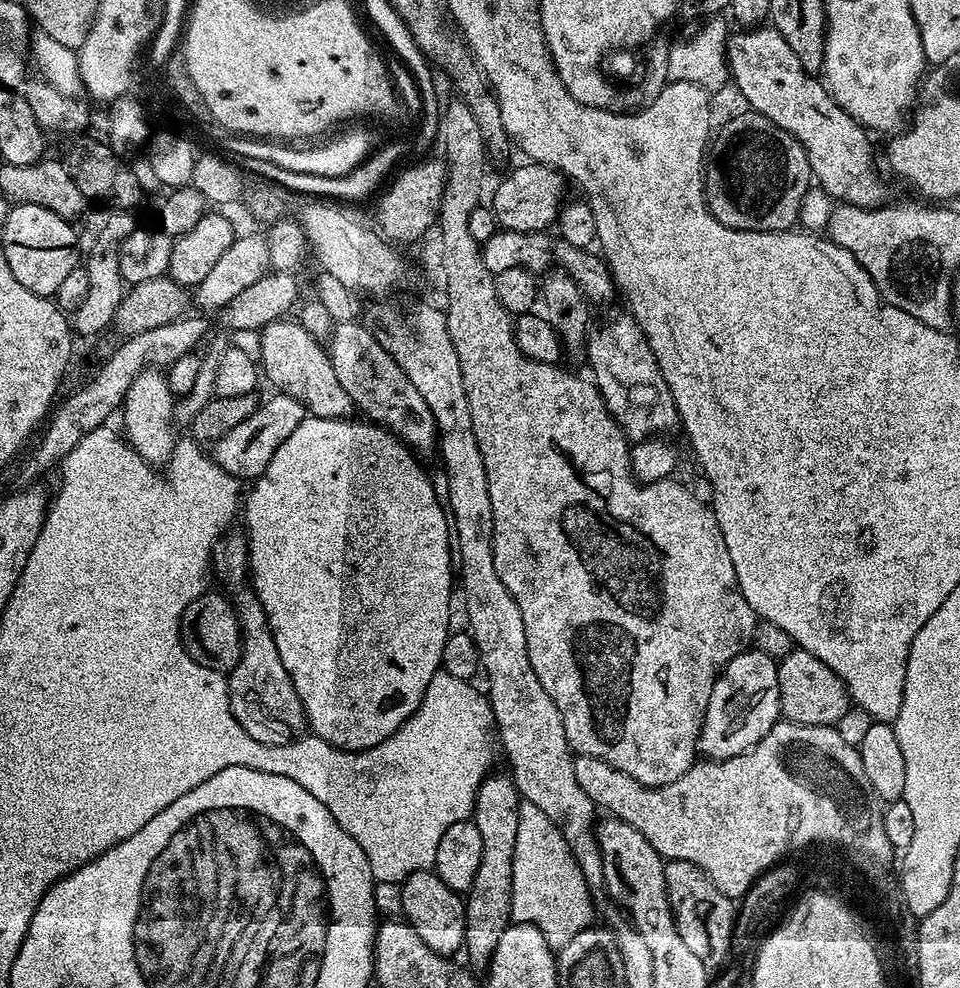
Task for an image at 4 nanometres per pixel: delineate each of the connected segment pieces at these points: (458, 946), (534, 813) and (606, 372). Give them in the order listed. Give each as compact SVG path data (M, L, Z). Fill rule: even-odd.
M435 871L411 872L399 885L403 919L439 956L455 957L464 947L464 900L461 893L450 890Z
M525 800L519 808L518 836L514 846L511 914L513 923L538 926L553 948L561 948L576 934L591 927L595 915L585 876L560 828L538 806Z
M621 310L617 316L604 320L600 325L589 331L586 341L586 357L592 363L591 379L596 389L602 394L608 412L616 419L624 435L629 438L655 437L657 434L668 434L671 428L681 427L680 415L674 402L674 394L670 394L670 386L666 378L662 378L662 370L654 358L654 350L650 350L650 342L644 336L643 330L633 318L631 312Z

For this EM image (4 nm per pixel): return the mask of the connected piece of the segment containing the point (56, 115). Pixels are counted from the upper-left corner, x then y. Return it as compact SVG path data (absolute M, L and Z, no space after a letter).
M40 34L30 44L30 67L22 95L30 102L34 118L38 118L45 133L72 132L80 134L88 124L90 97L80 77L80 61L73 49L54 42L54 38Z

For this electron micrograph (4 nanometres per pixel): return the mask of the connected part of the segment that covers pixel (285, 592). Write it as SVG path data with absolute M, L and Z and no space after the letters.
M305 415L304 420L298 426L298 430L294 430L294 434L290 434L290 438L286 438L286 442L282 442L282 446L278 446L278 450L274 453L274 458L270 458L270 464L266 466L263 474L256 477L254 483L249 487L253 488L249 492L247 489L246 495L242 500L242 516L244 512L244 528L242 527L242 532L248 542L250 588L251 591L255 592L256 597L260 599L260 604L264 608L268 625L272 631L274 646L278 646L278 658L282 658L282 666L286 666L286 674L290 674L290 682L294 682L294 690L298 690L298 698L304 704L304 718L307 727L310 729L311 735L330 742L336 748L344 748L348 752L361 752L364 748L378 746L387 736L397 732L408 721L410 714L414 714L414 710L422 702L426 686L430 686L434 674L441 669L442 646L446 646L446 638L450 631L448 615L452 612L452 584L454 588L454 552L450 547L450 520L446 515L446 508L442 503L441 497L440 500L436 497L436 488L432 485L431 478L424 473L423 466L416 461L419 460L417 453L401 442L387 428L371 422L365 422L363 419L360 419L361 421L356 419L345 418L335 420L334 418L318 418L317 416Z

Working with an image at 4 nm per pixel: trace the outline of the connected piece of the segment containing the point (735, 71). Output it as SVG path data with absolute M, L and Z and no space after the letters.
M752 26L747 30L736 30L728 37L728 71L730 73L731 83L736 83L738 91L744 95L744 100L751 111L762 114L766 118L770 118L770 122L774 122L774 126L782 126L782 130L786 130L786 134L790 134L794 138L798 138L798 142L802 142L802 146L806 150L806 154L810 158L810 166L812 167L812 175L817 185L821 184L830 195L833 201L853 204L859 208L882 208L889 203L888 184L880 177L880 172L876 169L876 156L872 153L872 144L868 141L869 133L863 124L860 124L850 114L846 114L846 110L842 110L842 106L838 106L834 102L834 98L829 94L828 89L824 87L823 79L817 78L813 73L808 72L802 62L798 62L798 54L794 54L794 50L790 50L790 45L786 43L786 38L782 38L782 34L778 34L778 30L771 26Z

